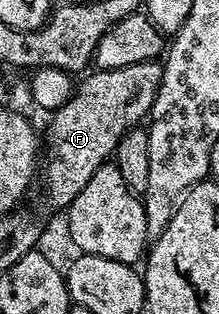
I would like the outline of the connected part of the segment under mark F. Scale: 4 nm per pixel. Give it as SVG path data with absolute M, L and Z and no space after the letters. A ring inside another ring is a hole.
M151 59L122 69L96 69L93 72L93 75L85 74L85 79L73 86L71 97L51 112L48 139L46 135L46 158L38 171L40 211L44 215L67 212L74 197L82 193L86 181L90 181L96 170L115 156L118 141L151 116L162 85L164 65Z

